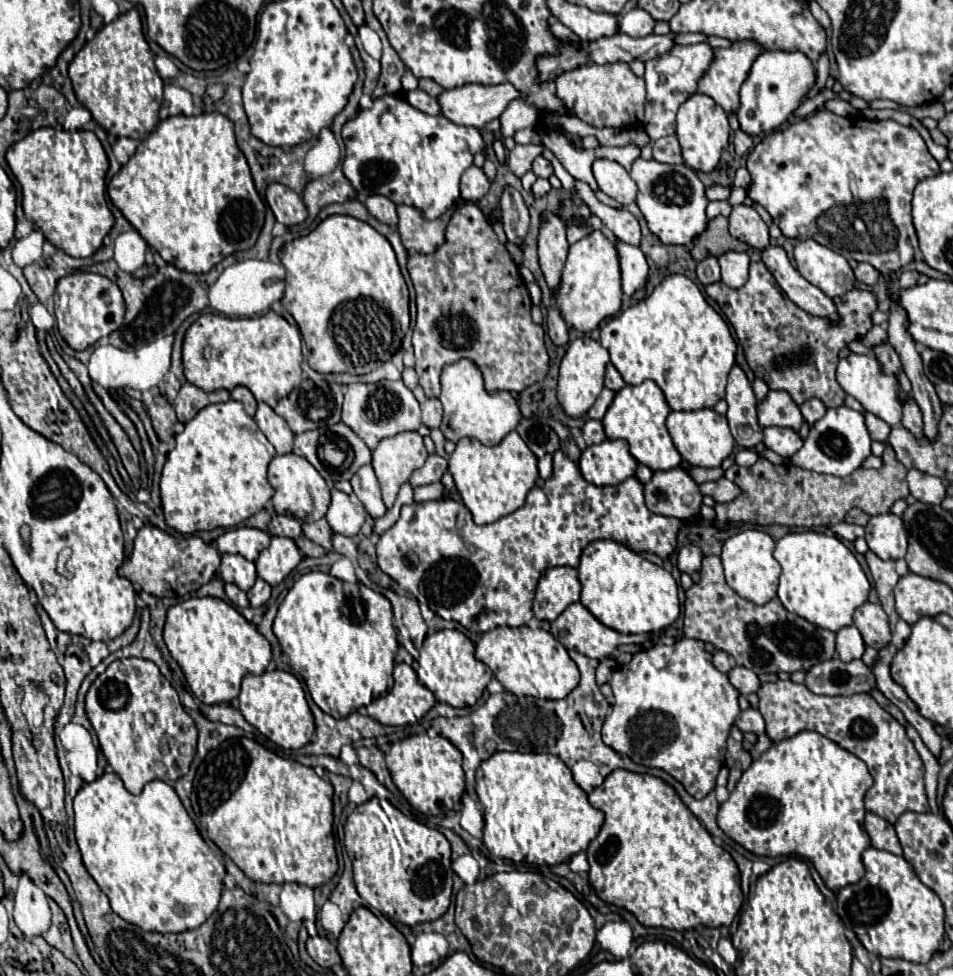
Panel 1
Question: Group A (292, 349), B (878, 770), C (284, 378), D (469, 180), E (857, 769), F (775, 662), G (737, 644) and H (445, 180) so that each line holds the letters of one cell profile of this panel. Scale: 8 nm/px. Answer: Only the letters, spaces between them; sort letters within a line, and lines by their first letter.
A C
B
D
E
F G
H

